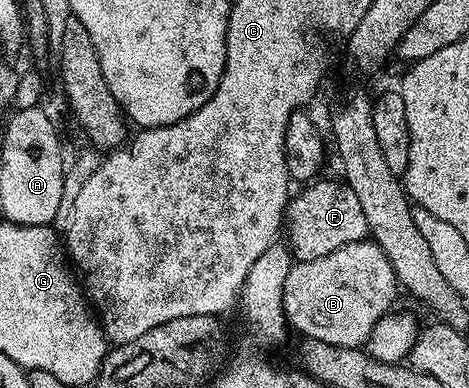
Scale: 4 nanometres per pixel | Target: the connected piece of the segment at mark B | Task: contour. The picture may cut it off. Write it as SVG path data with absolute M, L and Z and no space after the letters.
M375 241L346 243L322 259L296 261L284 280L282 303L289 326L305 338L351 349L363 346L371 329L393 308L398 282L390 259Z

